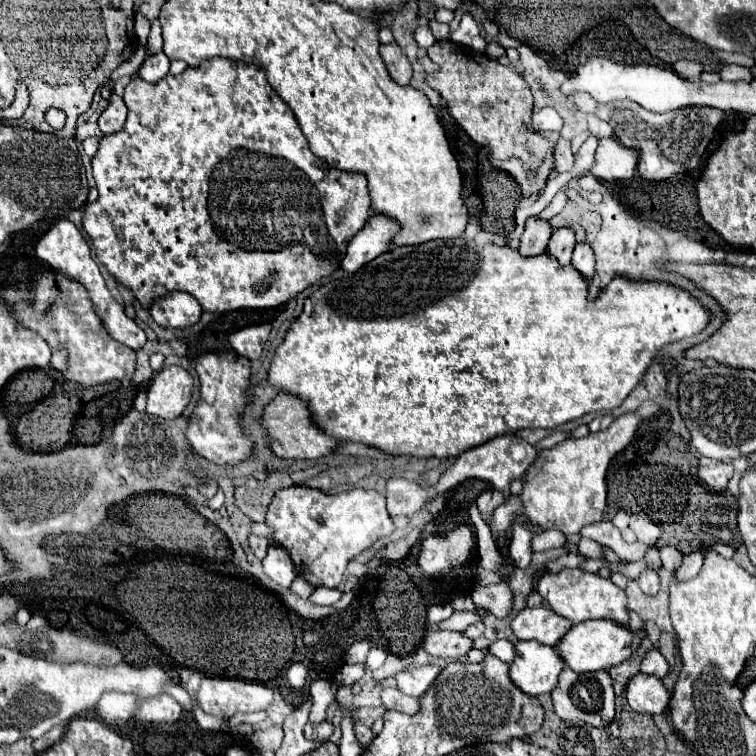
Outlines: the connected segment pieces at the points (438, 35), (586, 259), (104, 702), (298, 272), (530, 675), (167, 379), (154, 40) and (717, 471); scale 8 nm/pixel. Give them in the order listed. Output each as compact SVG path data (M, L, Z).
M433 19L429 23L429 28L437 41L448 40L450 38L451 31L449 31L448 24L439 23L439 21Z
M579 241L573 249L573 267L579 269L587 279L593 277L595 273L595 255L593 255L593 249L589 243L583 243Z
M107 691L99 699L99 715L107 723L127 721L127 719L131 719L133 711L135 711L135 695L119 693L119 691Z
M213 57L209 61L203 61L199 67L187 67L181 75L167 75L157 83L147 83L141 77L133 77L125 87L123 99L129 109L125 127L115 135L105 135L99 141L97 155L93 157L93 177L99 197L97 201L85 205L85 233L91 239L97 261L105 265L109 275L119 285L125 285L145 309L173 291L191 293L201 301L201 307L211 313L279 307L297 297L309 285L339 269L347 243L365 227L371 213L371 199L367 193L365 177L355 173L339 173L337 169L323 165L323 161L311 153L293 111L269 85L263 69L243 61Z
M517 641L515 659L509 663L509 679L527 695L551 693L563 671L563 659L553 647L539 641Z
M163 367L147 391L147 413L161 419L181 417L191 401L193 377L187 369Z
M157 19L151 21L151 31L149 31L149 43L147 43L147 47L149 47L151 53L161 51L161 25L159 25Z
M701 463L699 465L699 481L709 485L711 491L725 491L729 479L733 477L731 463Z

